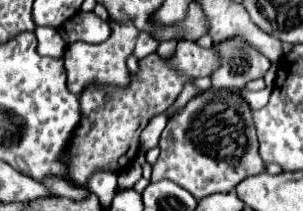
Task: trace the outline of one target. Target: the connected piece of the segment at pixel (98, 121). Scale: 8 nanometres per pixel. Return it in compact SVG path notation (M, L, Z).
M179 42L171 60L163 62L157 54L139 60L139 72L131 74L127 88L87 88L81 100L81 126L75 134L69 152L69 179L74 186L85 186L87 178L97 170L119 172L135 158L139 150L139 134L151 118L163 114L173 106L189 78L209 77L219 66L219 52L215 46L201 48L195 42Z

